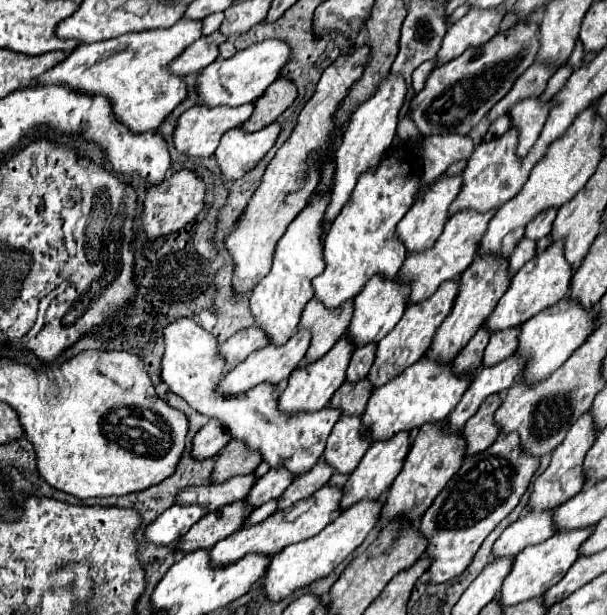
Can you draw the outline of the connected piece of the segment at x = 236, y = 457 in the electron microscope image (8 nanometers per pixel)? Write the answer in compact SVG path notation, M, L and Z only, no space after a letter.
M229 440L227 446L215 456L211 484L221 484L233 476L251 474L259 464L261 464L261 456L257 452L251 452L239 440Z

